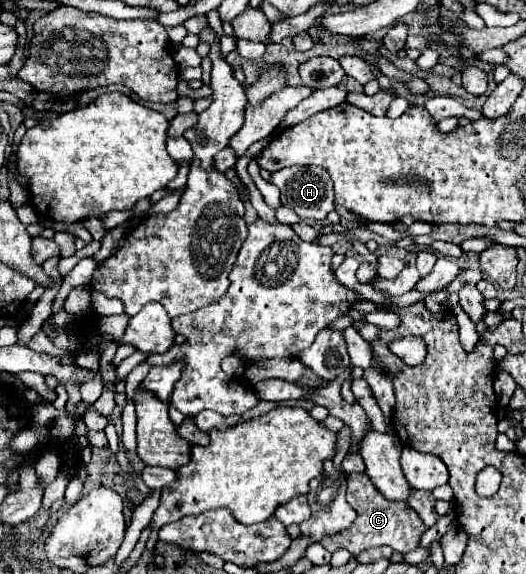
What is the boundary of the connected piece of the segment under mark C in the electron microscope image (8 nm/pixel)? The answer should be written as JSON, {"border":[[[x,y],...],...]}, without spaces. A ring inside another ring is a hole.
{"border":[[[348,474],[346,480],[348,480],[346,498],[348,498],[348,504],[356,510],[358,518],[354,520],[354,524],[348,530],[322,540],[322,546],[328,552],[336,552],[336,550],[344,548],[352,556],[356,556],[366,548],[384,546],[384,544],[400,554],[406,554],[406,552],[418,548],[418,540],[426,532],[426,526],[408,504],[392,504],[392,500],[384,500],[380,490],[370,482],[370,478],[366,474]]]}

